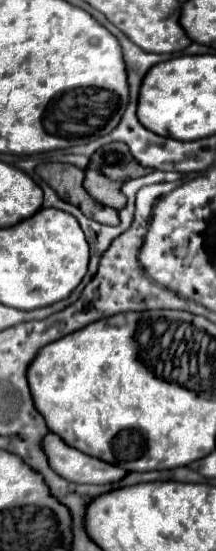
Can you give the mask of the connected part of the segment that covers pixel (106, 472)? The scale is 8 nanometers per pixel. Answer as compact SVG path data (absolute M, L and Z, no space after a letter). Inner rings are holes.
M55 433L45 437L43 449L49 457L53 471L57 471L61 477L65 477L73 483L105 485L105 483L115 483L115 481L121 481L123 477L127 477L125 469L117 469L115 465L109 465L97 457L85 455L85 453L69 447Z

